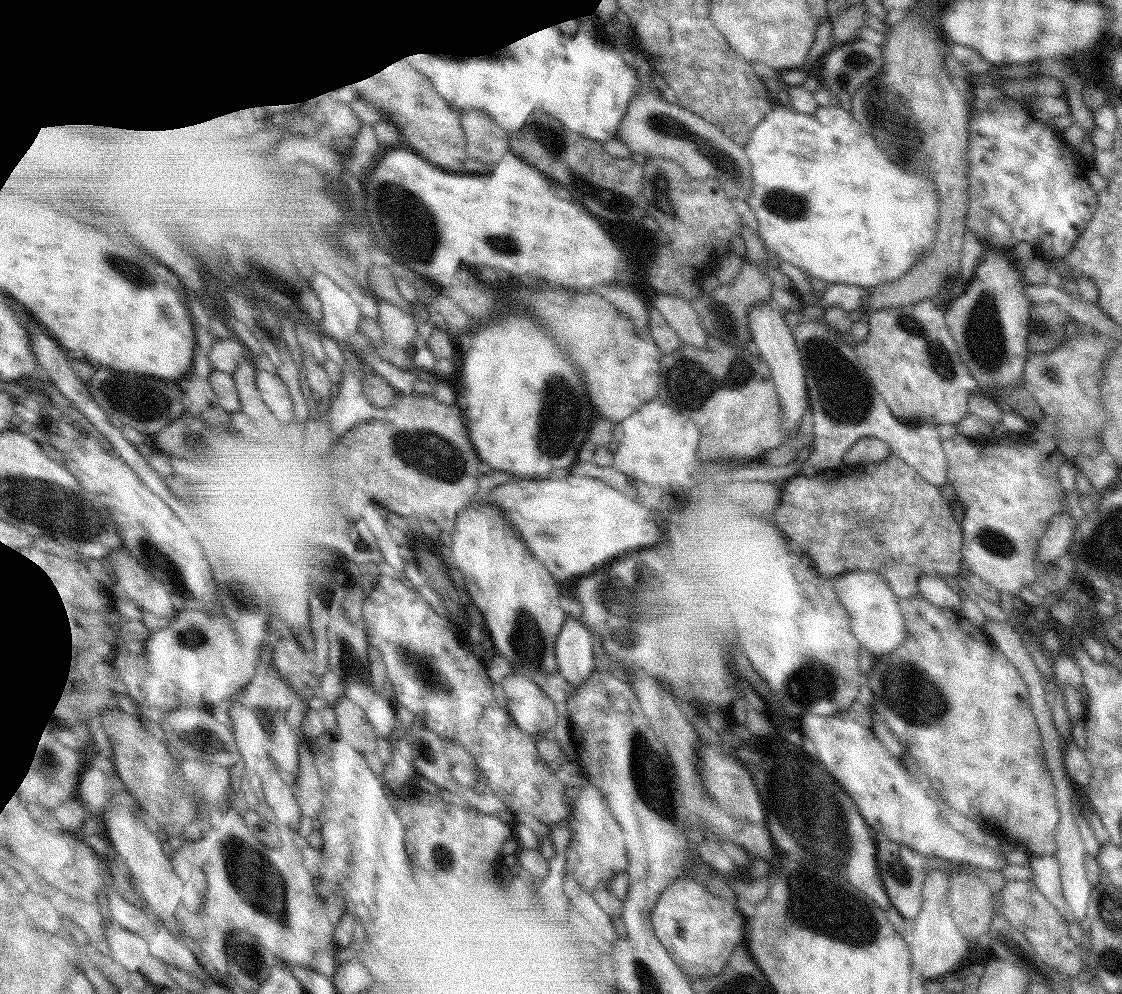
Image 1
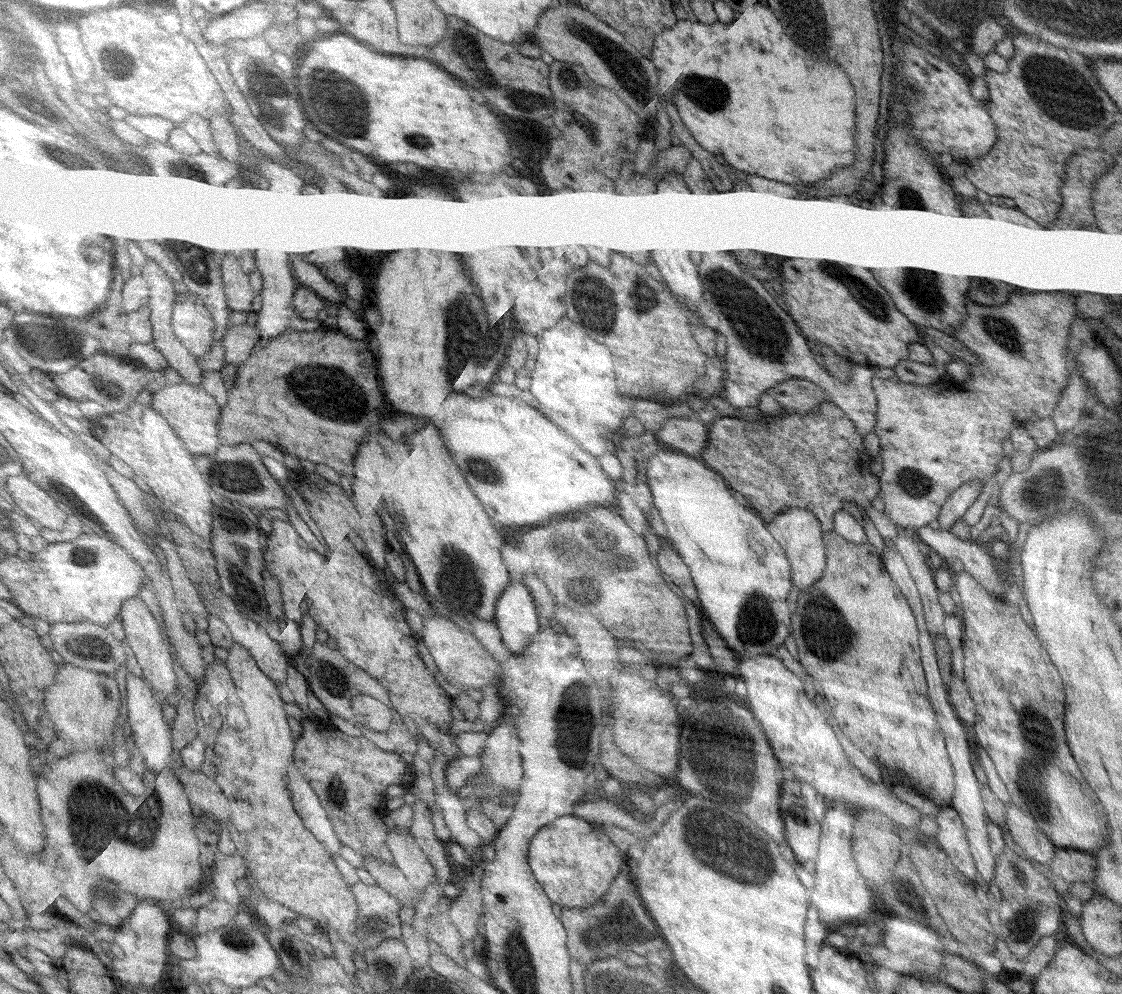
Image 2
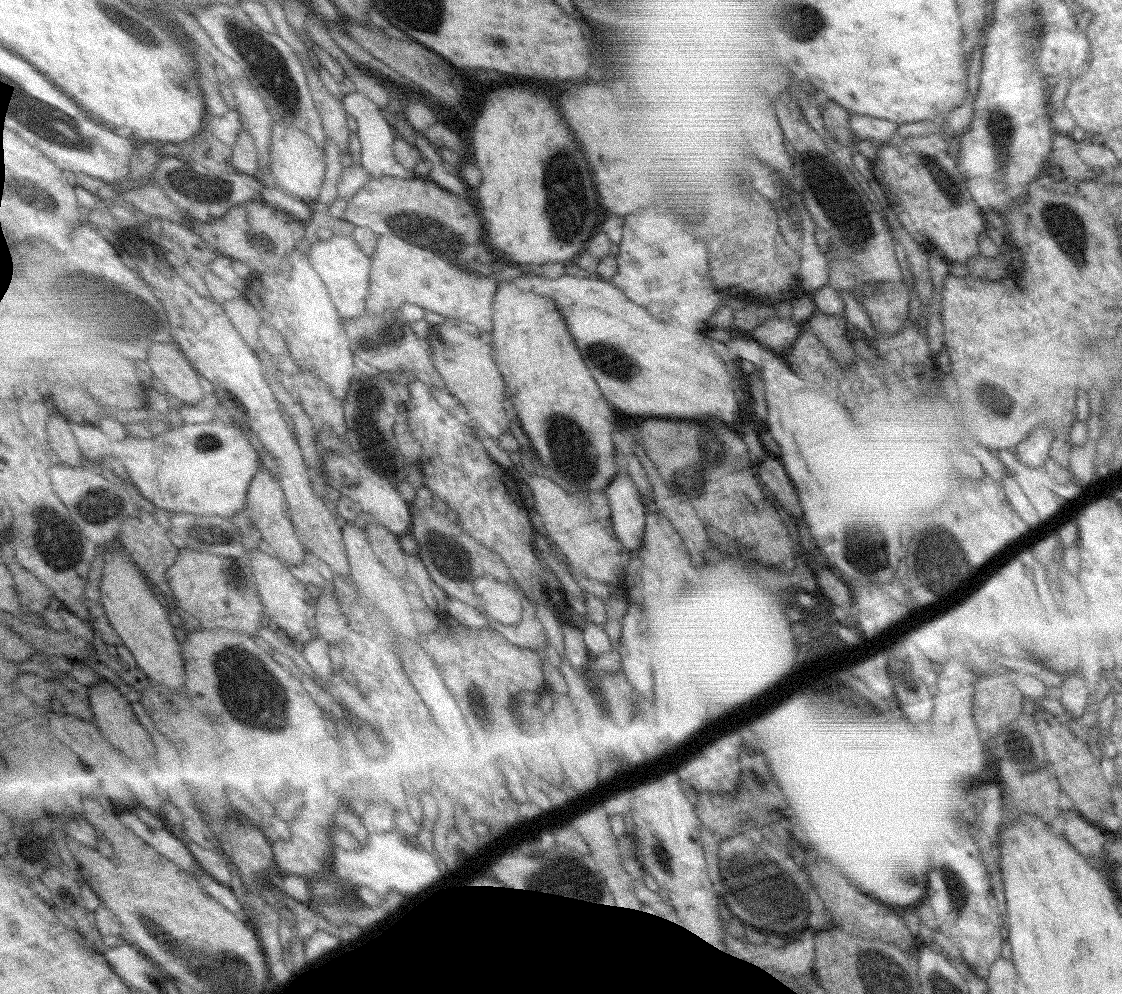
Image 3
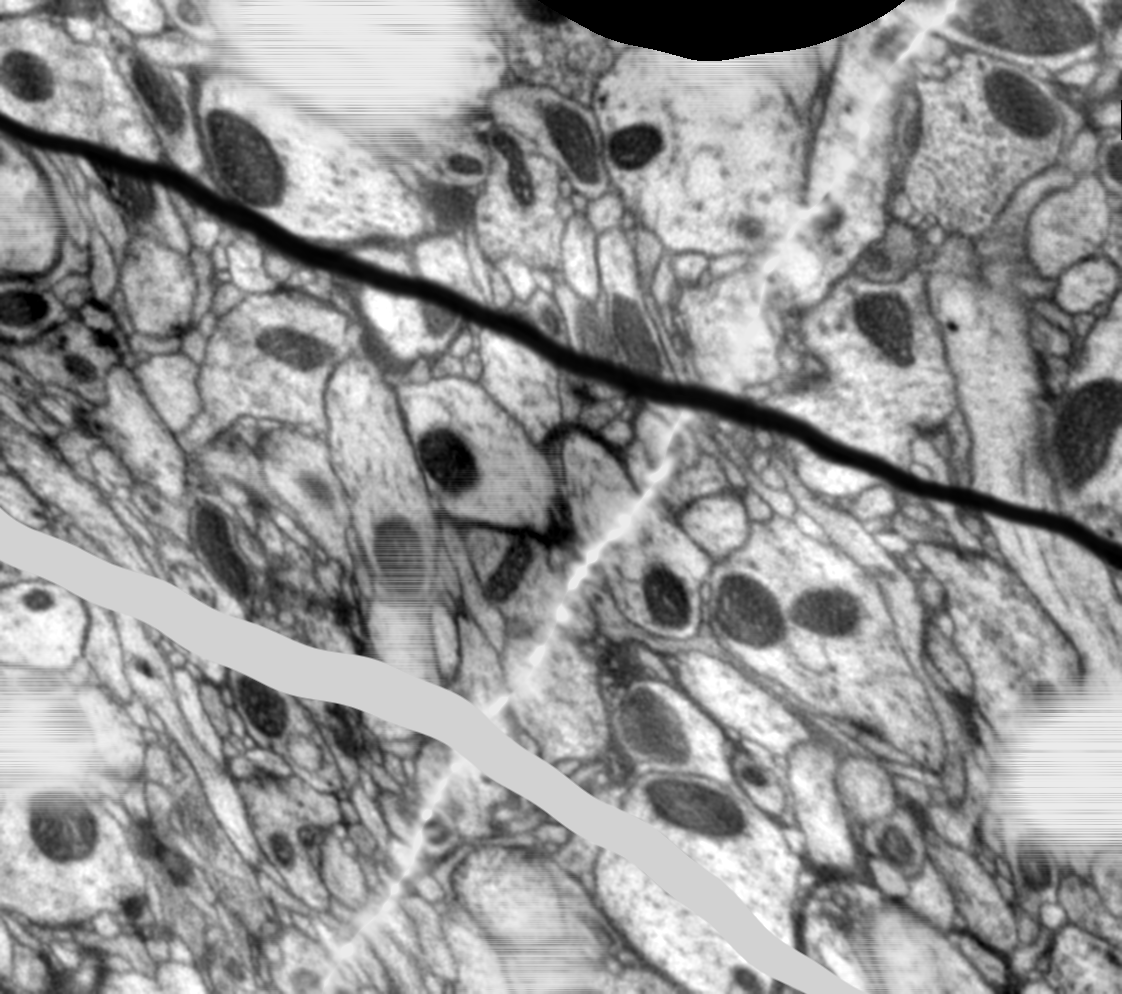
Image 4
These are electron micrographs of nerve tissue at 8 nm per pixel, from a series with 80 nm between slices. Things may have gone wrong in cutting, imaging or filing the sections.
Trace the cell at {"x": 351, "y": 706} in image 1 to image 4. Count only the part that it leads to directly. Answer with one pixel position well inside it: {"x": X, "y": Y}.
{"x": 214, "y": 706}

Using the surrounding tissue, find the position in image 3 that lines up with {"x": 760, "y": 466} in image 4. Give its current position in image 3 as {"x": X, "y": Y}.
{"x": 930, "y": 398}

